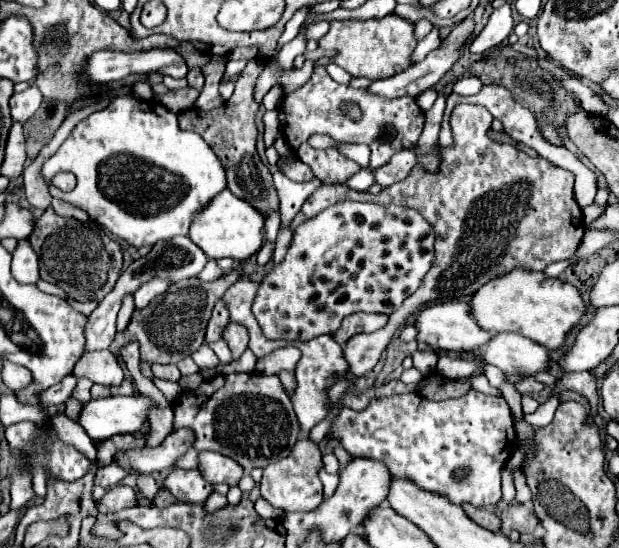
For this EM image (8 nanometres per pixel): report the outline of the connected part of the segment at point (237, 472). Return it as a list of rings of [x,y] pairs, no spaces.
[[[200,451],[200,471],[206,481],[214,485],[226,483],[230,487],[238,485],[238,481],[244,475],[244,469],[236,461],[224,457],[222,453],[212,453],[212,451]]]

